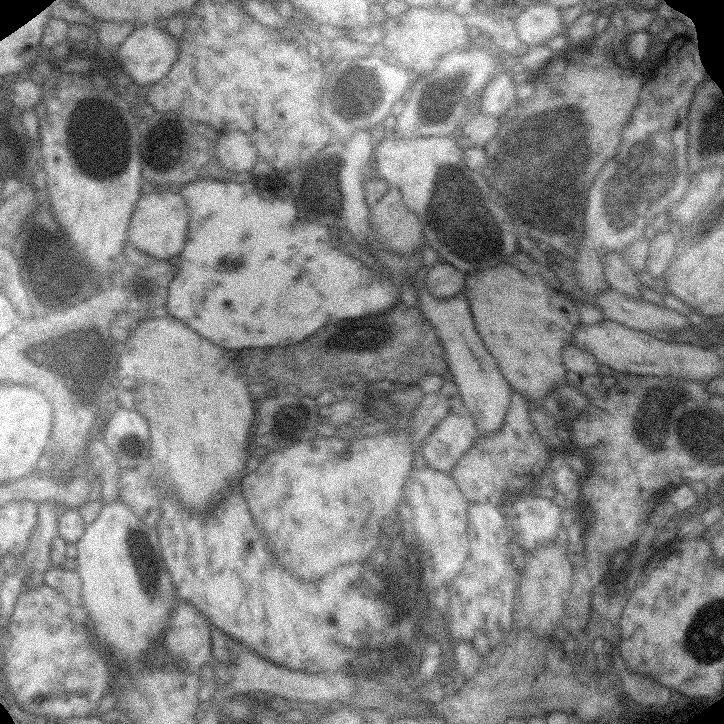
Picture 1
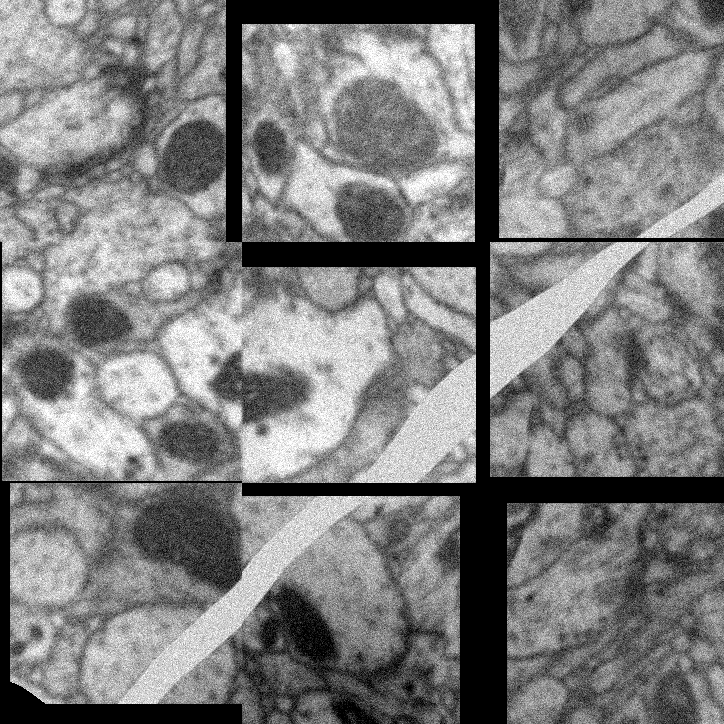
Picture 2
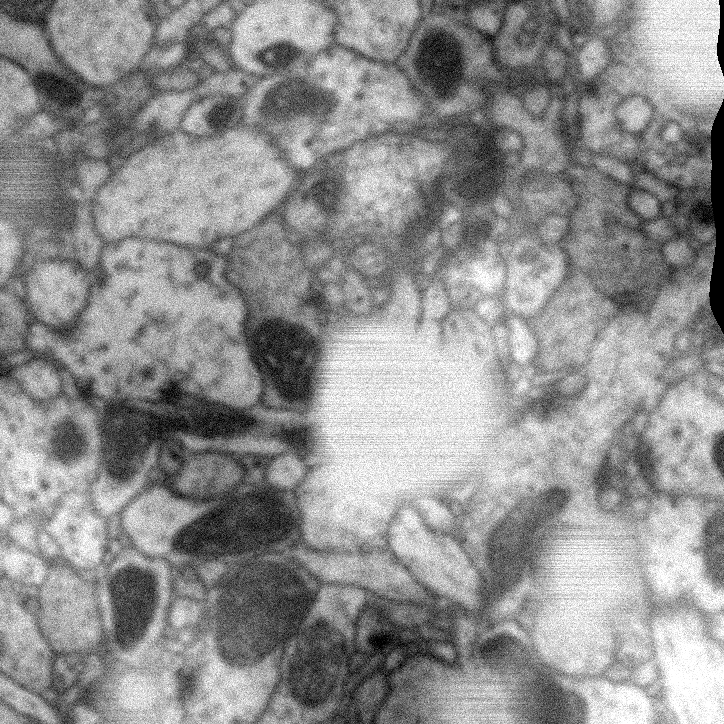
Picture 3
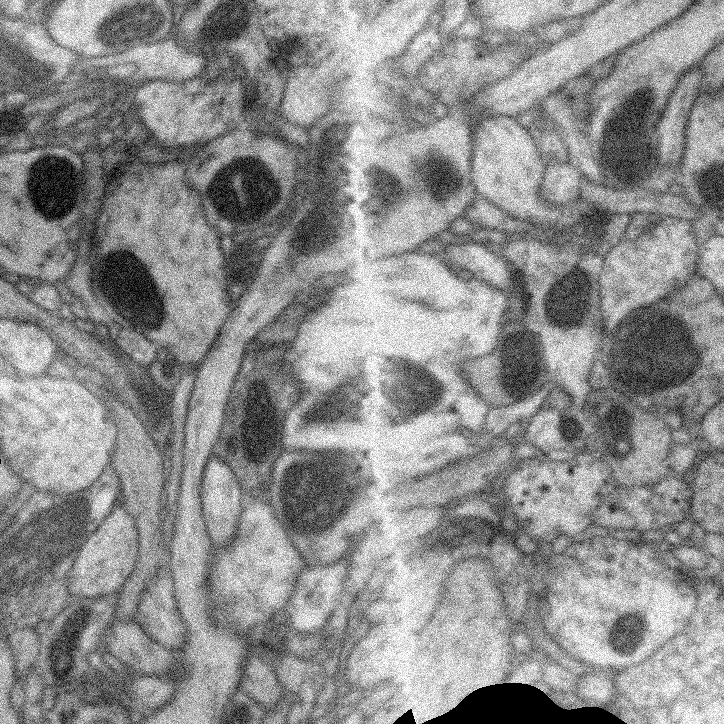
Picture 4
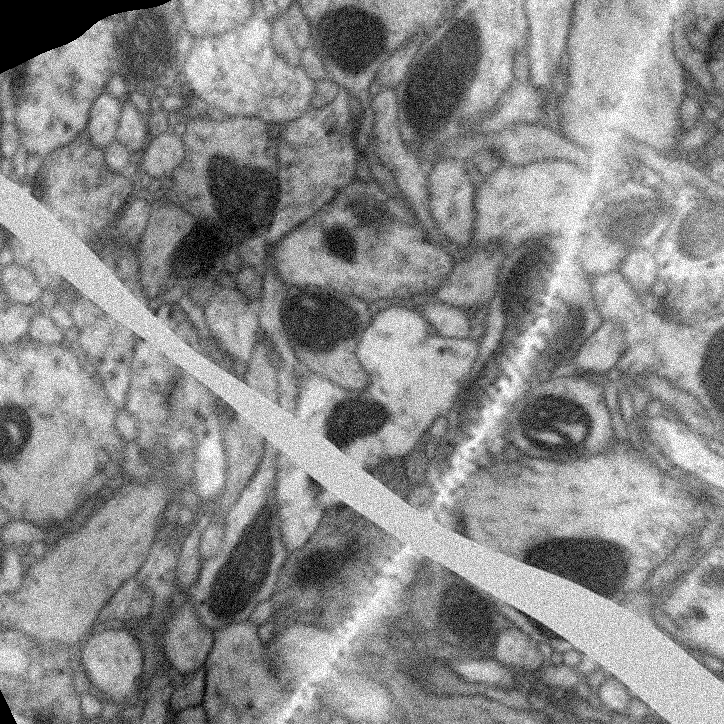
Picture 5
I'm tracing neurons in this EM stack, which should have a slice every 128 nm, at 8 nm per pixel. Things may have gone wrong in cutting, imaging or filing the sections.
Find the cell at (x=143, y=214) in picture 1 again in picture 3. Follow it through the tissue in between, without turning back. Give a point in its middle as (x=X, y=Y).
(x=56, y=292)

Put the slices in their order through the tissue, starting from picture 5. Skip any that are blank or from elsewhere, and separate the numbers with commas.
5, 4, 2, 1, 3

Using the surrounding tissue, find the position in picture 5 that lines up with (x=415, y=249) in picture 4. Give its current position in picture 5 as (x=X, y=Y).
(x=473, y=344)

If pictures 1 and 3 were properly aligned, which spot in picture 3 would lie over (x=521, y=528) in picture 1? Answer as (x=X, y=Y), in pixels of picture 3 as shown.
(x=521, y=338)

